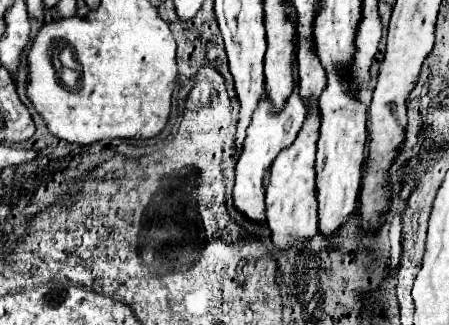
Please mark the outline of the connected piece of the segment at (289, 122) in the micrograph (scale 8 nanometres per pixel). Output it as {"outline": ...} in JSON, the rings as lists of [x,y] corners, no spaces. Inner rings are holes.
{"outline":[[[298,35],[294,39],[294,61],[292,61],[292,75],[294,75],[294,89],[288,97],[288,101],[284,103],[284,109],[276,111],[276,107],[272,107],[272,101],[268,101],[266,93],[260,97],[258,105],[256,105],[256,113],[252,113],[252,125],[248,125],[248,133],[244,139],[244,153],[240,153],[240,159],[236,163],[236,185],[234,185],[234,207],[238,211],[242,211],[246,217],[254,219],[254,221],[264,221],[264,183],[262,177],[266,173],[266,169],[272,165],[272,161],[276,159],[276,155],[288,147],[304,121],[304,101],[300,97],[300,77],[298,77]]]}

